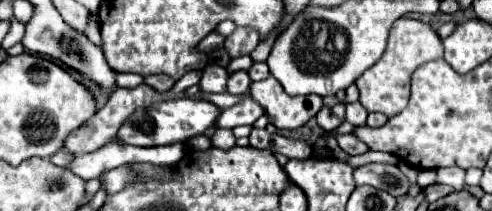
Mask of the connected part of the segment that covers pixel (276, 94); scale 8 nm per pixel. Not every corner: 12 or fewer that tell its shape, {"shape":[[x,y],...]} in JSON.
{"shape":[[272,76],[250,96],[276,128],[300,128],[322,108],[320,96],[288,96]]}

